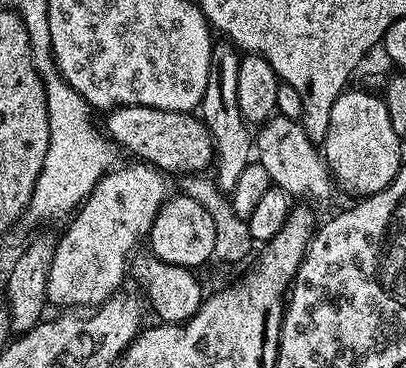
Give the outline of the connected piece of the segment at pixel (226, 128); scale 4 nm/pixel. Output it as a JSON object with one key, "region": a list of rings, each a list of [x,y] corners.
{"region":[[[219,40],[211,47],[211,63],[209,64],[209,84],[205,84],[205,96],[199,101],[197,110],[213,140],[215,149],[215,182],[230,192],[237,184],[241,172],[253,160],[253,134],[249,124],[241,116],[241,107],[237,104],[237,68],[239,67],[240,51],[226,40]]]}

